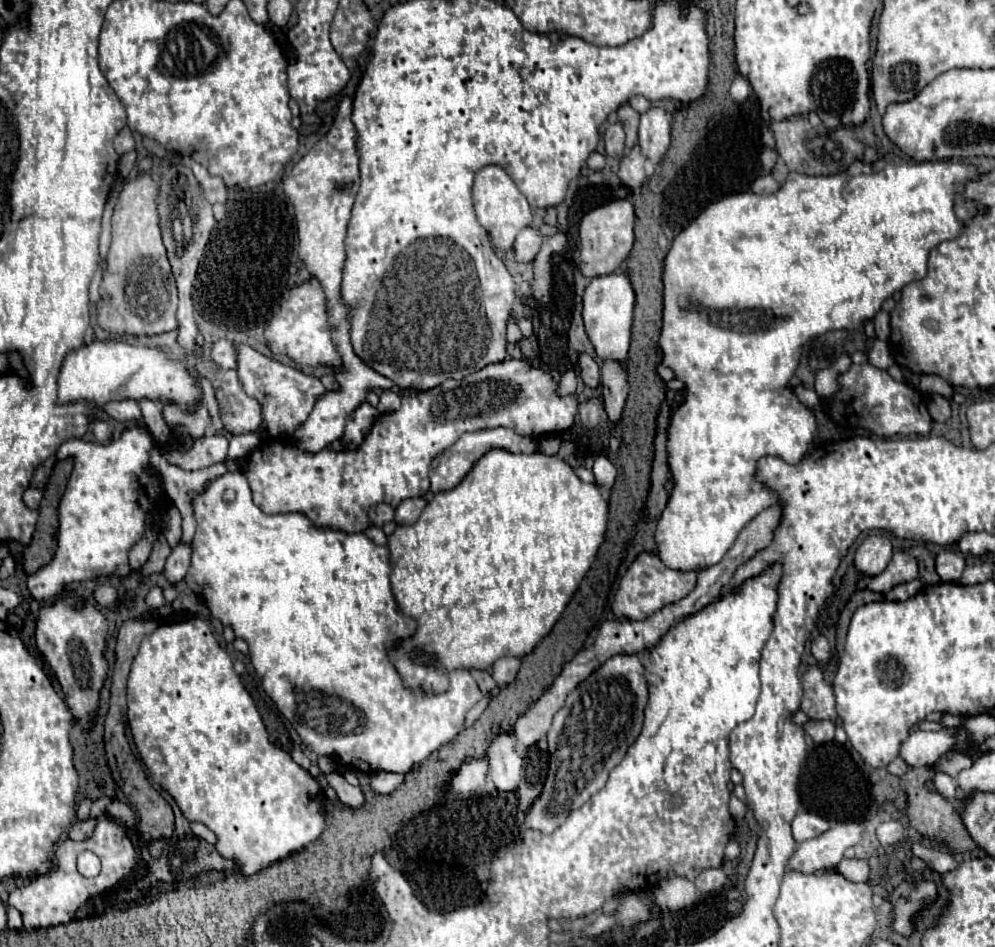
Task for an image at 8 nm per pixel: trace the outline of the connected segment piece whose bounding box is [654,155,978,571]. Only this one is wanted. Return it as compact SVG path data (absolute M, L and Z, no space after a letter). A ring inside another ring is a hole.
M886 155L878 159L872 165L866 165L864 161L854 161L848 171L830 175L830 177L810 177L810 175L800 175L800 173L790 173L786 183L772 195L756 195L752 191L748 193L738 193L738 195L728 195L716 203L710 203L684 231L680 231L664 259L664 311L662 311L662 331L660 331L660 349L662 349L662 363L670 367L686 387L686 397L684 403L674 411L668 427L668 439L666 439L666 449L668 449L668 463L670 471L674 475L674 487L670 491L670 499L666 503L666 509L660 515L658 527L656 527L656 547L660 559L670 567L670 569L680 569L680 571L690 571L690 569L704 569L714 563L718 563L724 553L734 545L734 539L742 531L754 515L764 511L766 507L774 505L778 501L778 495L772 493L764 483L756 481L756 465L758 459L764 455L774 455L780 457L782 461L794 465L800 463L800 459L806 455L808 443L816 435L816 417L814 413L802 405L796 397L796 393L790 387L790 379L800 363L802 355L802 345L826 331L832 329L858 329L864 321L872 319L878 311L884 299L888 299L894 291L902 289L904 285L918 281L926 275L926 261L928 253L932 247L936 247L942 241L958 237L962 223L956 219L954 213L954 195L962 191L964 183L968 179L976 179L978 171L970 165L964 163L954 163L954 161L940 161L940 163L916 163L916 161L906 161L898 155ZM686 299L690 299L695 305L702 305L704 309L738 309L738 311L754 311L754 319L750 319L750 329L746 331L732 331L732 329L722 329L716 327L708 321L706 313L698 311L684 311L680 305L686 305Z

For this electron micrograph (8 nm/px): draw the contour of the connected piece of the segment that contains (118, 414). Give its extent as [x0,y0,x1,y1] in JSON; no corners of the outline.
[102,399,144,425]

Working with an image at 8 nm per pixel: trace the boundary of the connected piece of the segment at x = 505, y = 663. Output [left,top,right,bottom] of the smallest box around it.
[492,657,520,687]

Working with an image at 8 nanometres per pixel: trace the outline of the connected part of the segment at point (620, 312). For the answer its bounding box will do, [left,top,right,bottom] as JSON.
[584,275,634,363]

